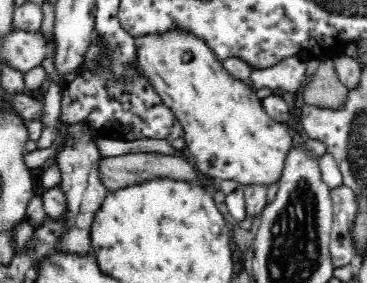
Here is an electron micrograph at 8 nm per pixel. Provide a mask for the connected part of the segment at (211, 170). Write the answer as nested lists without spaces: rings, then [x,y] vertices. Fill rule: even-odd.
[[[170,29],[157,35],[136,37],[135,47],[138,68],[183,127],[188,152],[194,157],[196,170],[217,182],[233,180],[242,187],[269,188],[282,178],[284,162],[296,137],[292,137],[284,124],[274,121],[264,111],[261,100],[256,97],[256,88],[249,81],[238,80],[224,69],[222,61],[204,39],[184,29]]]

